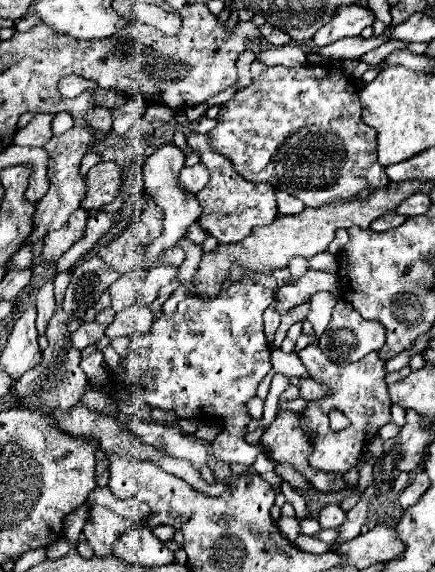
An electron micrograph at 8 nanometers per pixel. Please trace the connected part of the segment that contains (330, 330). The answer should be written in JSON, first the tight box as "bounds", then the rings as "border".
{"bounds":[319,299,385,363],"border":[[[339,299],[331,323],[327,325],[327,329],[323,331],[323,335],[319,337],[319,347],[321,351],[333,361],[333,363],[353,363],[363,359],[367,353],[371,351],[379,351],[385,343],[385,327],[375,323],[375,321],[365,321],[353,307],[349,301]]]}

